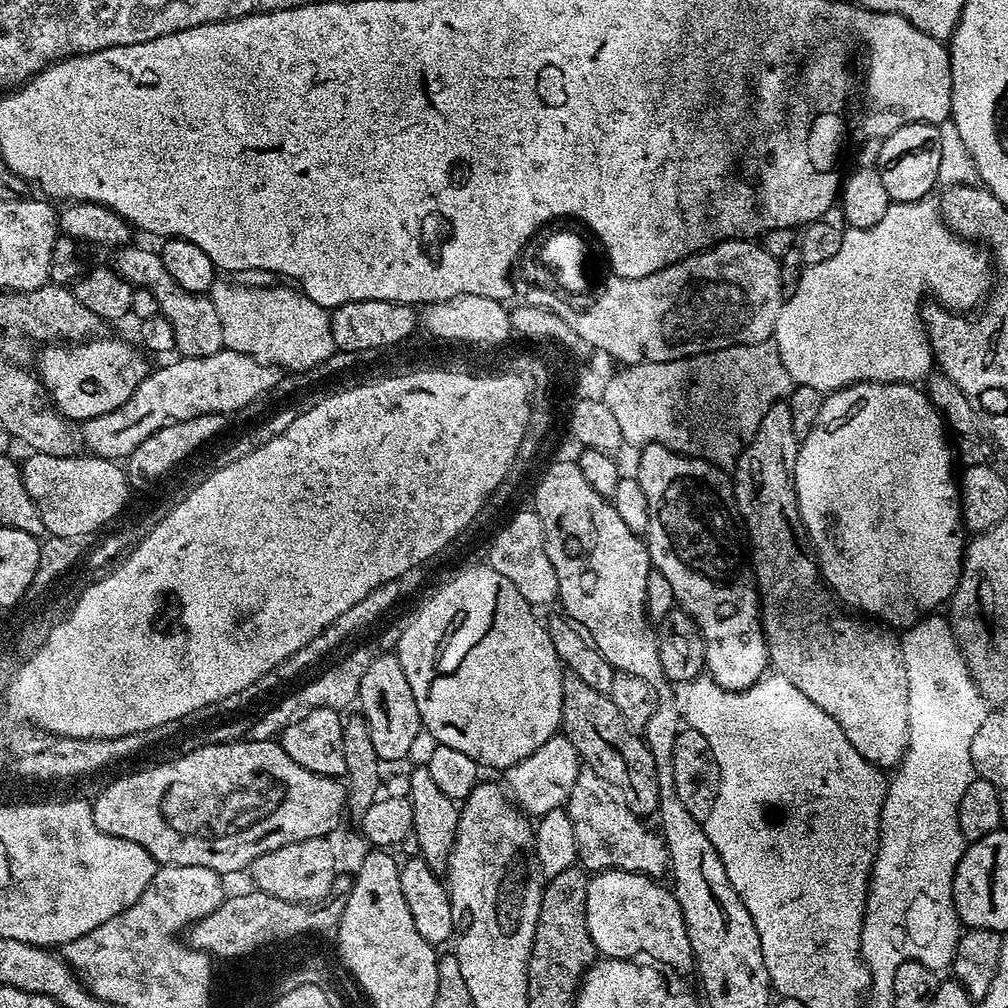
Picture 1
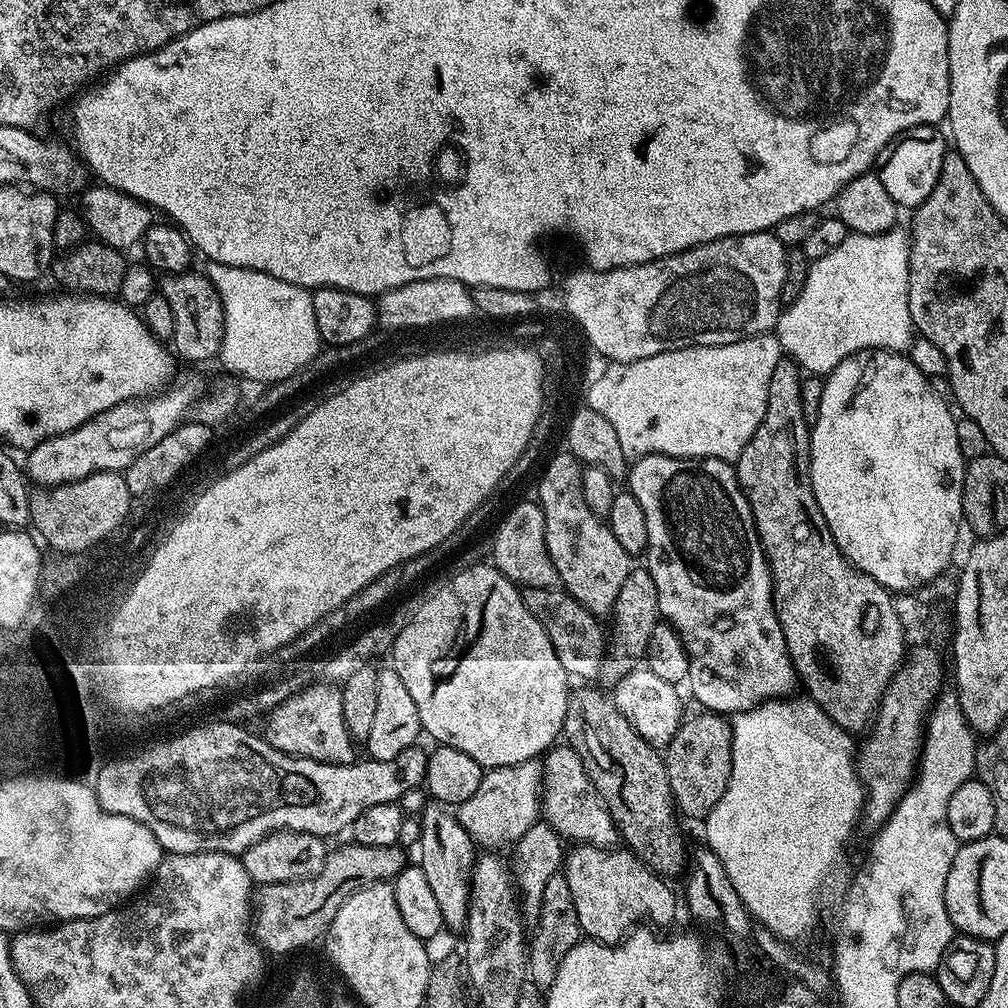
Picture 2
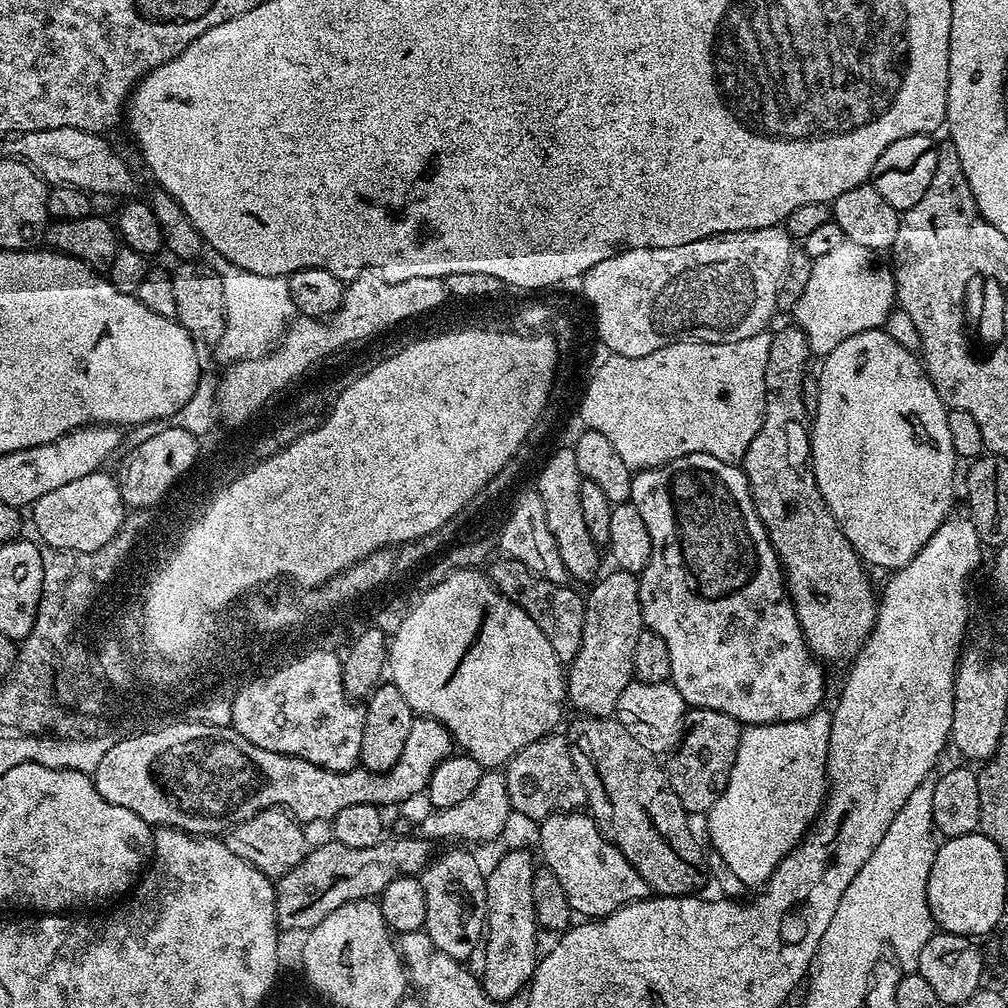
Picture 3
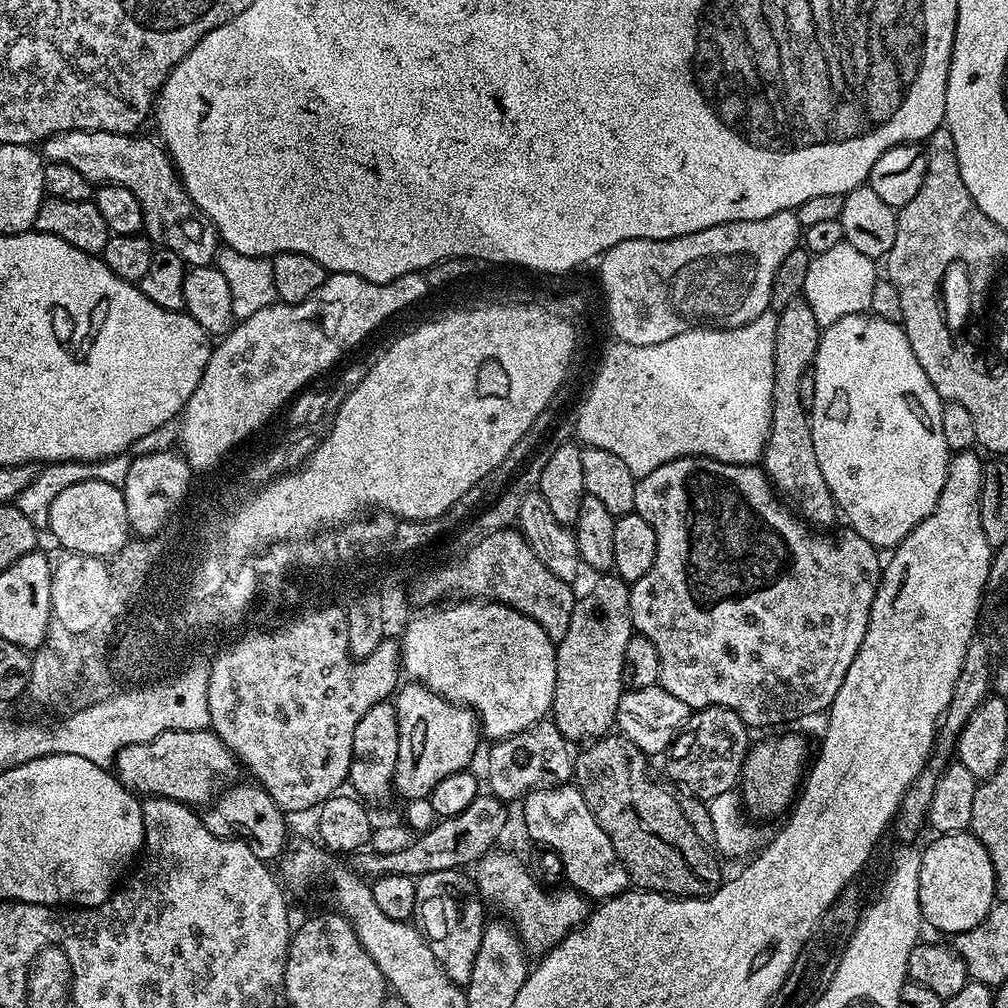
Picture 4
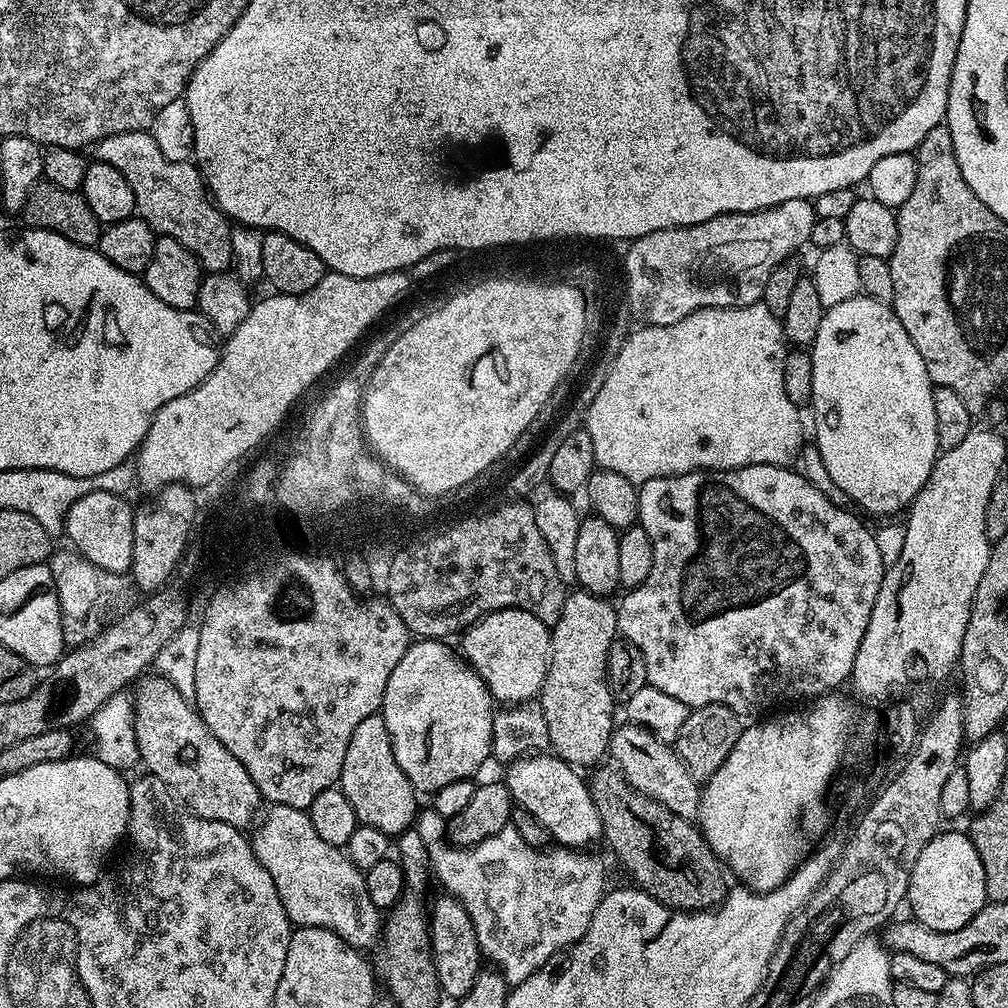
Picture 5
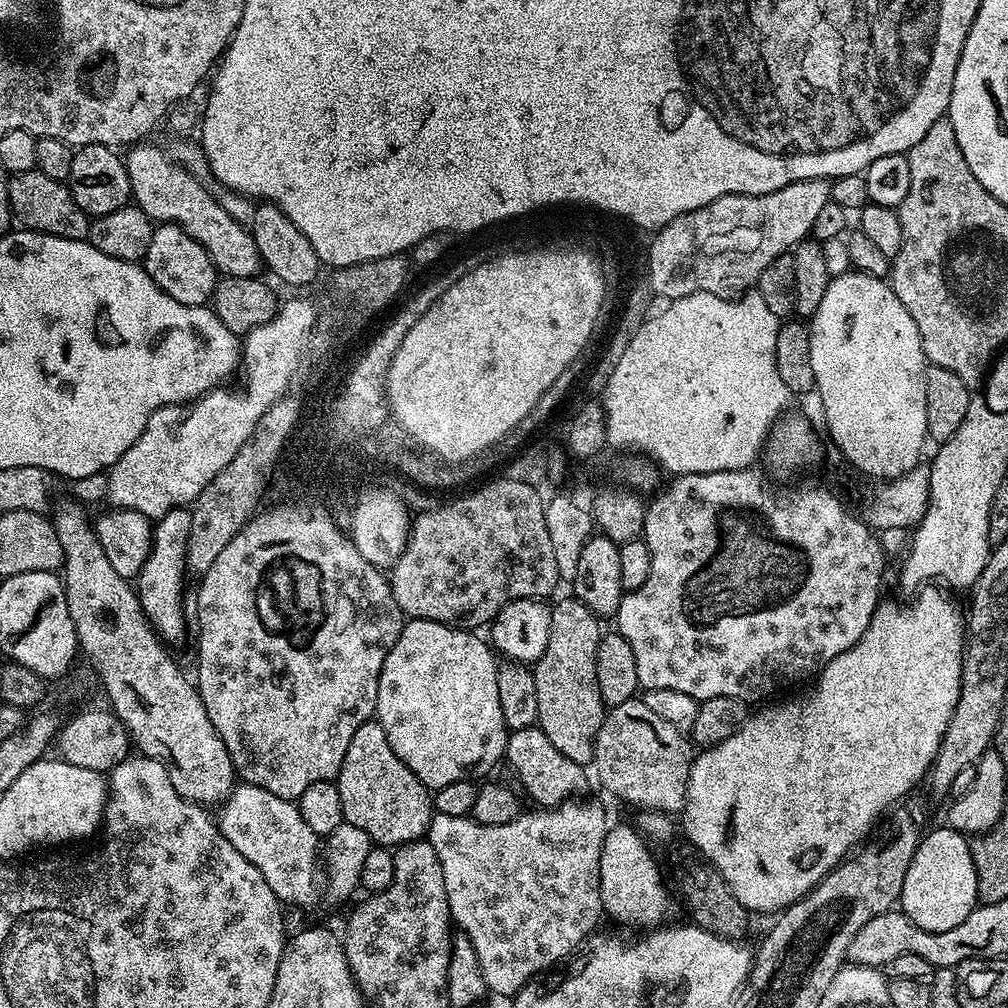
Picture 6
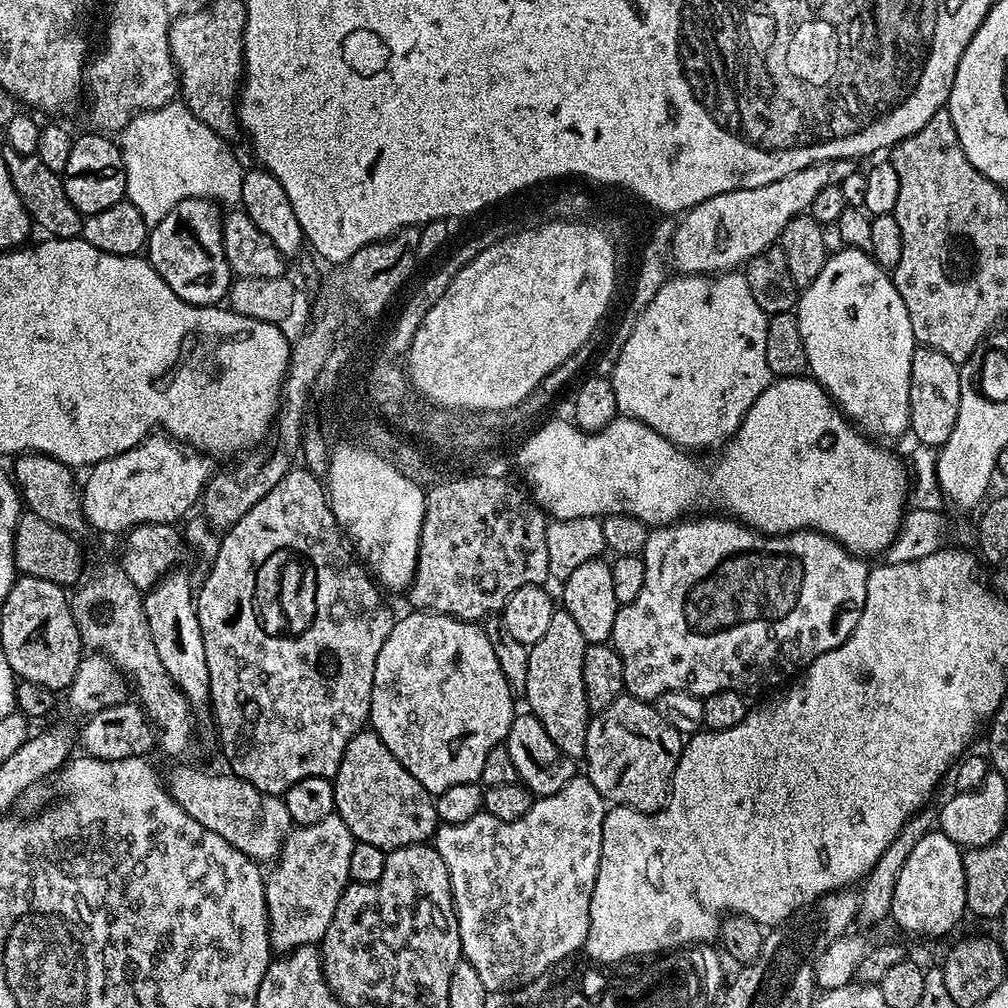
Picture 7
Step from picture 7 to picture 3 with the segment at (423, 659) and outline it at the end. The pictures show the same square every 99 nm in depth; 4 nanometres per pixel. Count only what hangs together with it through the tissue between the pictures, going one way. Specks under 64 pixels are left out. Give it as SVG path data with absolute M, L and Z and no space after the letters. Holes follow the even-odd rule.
M431 718L413 719L410 738L406 738L402 746L402 758L398 758L398 762L394 762L394 766L385 772L361 771L361 776L356 780L355 799L362 804L399 806L402 802L406 802L406 798L424 792L430 782L430 774L434 774L440 763L447 756L453 755L453 752L452 734L443 724Z

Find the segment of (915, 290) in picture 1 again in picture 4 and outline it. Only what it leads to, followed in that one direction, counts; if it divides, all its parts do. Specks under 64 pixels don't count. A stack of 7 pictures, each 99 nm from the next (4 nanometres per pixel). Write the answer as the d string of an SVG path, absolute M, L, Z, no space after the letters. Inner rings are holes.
M846 243L812 256L810 270L806 270L802 299L814 310L814 318L821 329L829 328L834 322L850 314L869 311L870 298L874 295L874 286L878 279L876 267L877 261Z

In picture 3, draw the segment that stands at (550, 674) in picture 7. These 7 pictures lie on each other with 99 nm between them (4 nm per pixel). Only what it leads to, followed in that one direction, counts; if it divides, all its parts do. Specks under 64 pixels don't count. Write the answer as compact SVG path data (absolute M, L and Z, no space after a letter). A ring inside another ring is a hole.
M605 571L599 577L601 580L597 579L586 592L582 646L578 646L578 654L566 668L567 703L585 716L615 713L618 694L634 679L634 646L638 643L638 634L645 630L637 573L611 571Z

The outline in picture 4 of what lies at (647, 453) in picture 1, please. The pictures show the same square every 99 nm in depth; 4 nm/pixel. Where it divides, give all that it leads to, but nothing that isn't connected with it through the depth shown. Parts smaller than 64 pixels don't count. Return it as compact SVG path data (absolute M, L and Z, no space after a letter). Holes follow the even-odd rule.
M704 456L678 457L677 460L666 462L662 466L658 466L658 470L650 470L650 474L637 479L634 502L636 503L635 512L642 518L646 518L646 522L650 522L650 526L654 526L654 534L658 534L658 554L654 558L654 566L650 566L650 574L646 574L641 580L637 580L635 584L631 585L630 610L632 611L632 627L639 635L650 638L650 642L654 642L654 650L658 650L660 687L670 690L670 694L674 694L674 698L686 702L686 706L693 710L709 708L710 706L722 706L734 710L734 714L738 714L738 718L742 718L742 722L752 730L768 728L771 724L784 724L787 720L796 720L799 716L812 716L815 712L827 713L829 706L834 702L834 694L838 694L838 686L842 686L842 678L846 678L846 670L850 670L850 662L854 662L854 654L858 654L858 646L862 646L862 638L866 638L866 626L870 622L870 610L874 606L874 598L880 585L880 573L882 571L881 553L878 549L870 542L866 542L866 538L862 538L857 532L851 530L843 530L844 532L838 533L837 536L828 536L832 534L811 536L808 533L810 531L809 525L799 515L794 514L793 509L787 503L782 502L763 467L750 464L723 464L722 461L711 460Z

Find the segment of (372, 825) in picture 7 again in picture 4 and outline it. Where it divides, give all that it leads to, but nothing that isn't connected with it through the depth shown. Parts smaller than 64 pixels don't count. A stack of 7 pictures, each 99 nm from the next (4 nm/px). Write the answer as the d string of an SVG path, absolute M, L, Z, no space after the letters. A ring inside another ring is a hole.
M386 699L380 704L370 706L366 714L362 714L362 722L358 722L354 730L354 750L348 771L347 783L352 784L351 791L365 802L384 800L394 792L396 779L396 763L398 762L398 714L395 703Z

